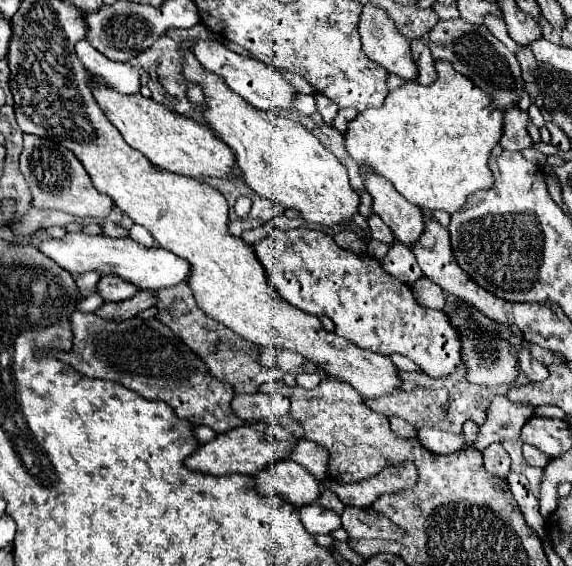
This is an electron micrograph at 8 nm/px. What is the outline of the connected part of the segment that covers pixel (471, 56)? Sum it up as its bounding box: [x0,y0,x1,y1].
[428,19,524,111]

